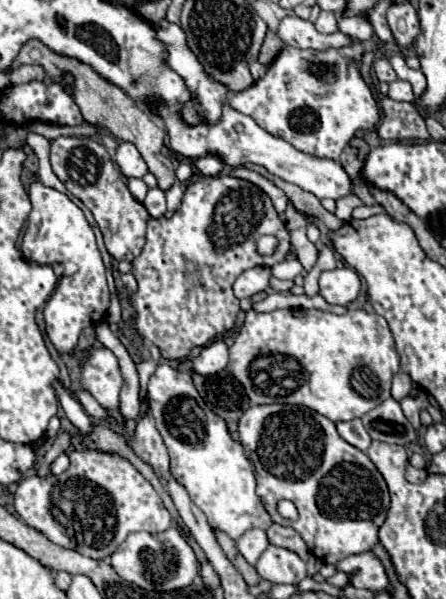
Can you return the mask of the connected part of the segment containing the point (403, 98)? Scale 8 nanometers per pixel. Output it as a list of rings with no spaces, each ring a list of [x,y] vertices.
[[[403,80],[391,82],[387,96],[391,100],[395,100],[395,102],[413,102],[415,100],[415,94],[411,90],[411,84],[409,82],[403,82]]]

